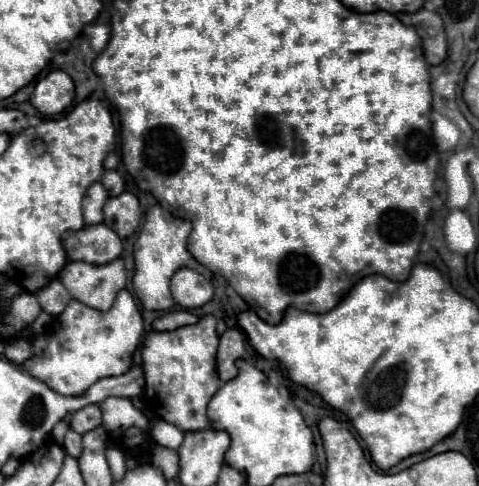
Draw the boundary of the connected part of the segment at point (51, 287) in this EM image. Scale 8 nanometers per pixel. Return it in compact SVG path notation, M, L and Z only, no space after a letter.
M52 280L46 288L42 288L40 292L36 292L36 298L38 298L42 310L46 310L52 316L58 316L66 308L66 304L70 300L70 294L62 286L60 280Z

